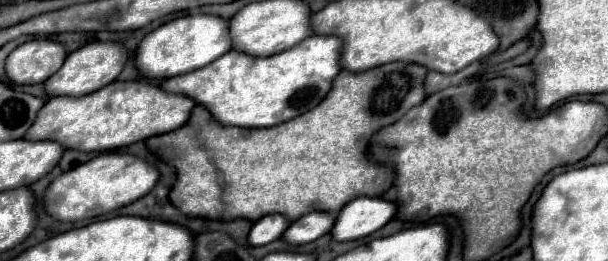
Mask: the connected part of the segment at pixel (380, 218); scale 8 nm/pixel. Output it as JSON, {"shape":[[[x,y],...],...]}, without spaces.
{"shape":[[[360,196],[340,210],[330,234],[340,242],[370,236],[372,232],[384,228],[390,220],[394,220],[396,212],[398,206],[382,196]]]}

